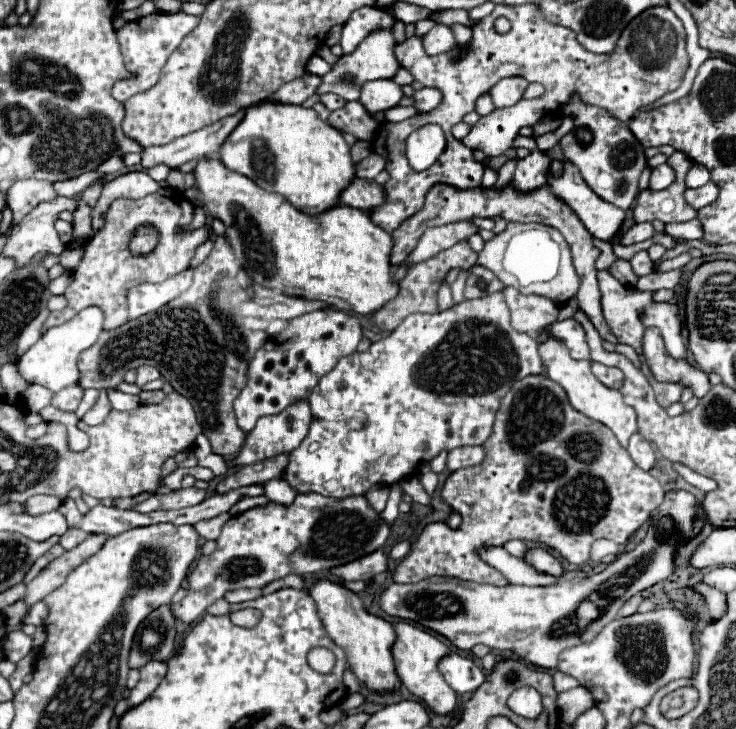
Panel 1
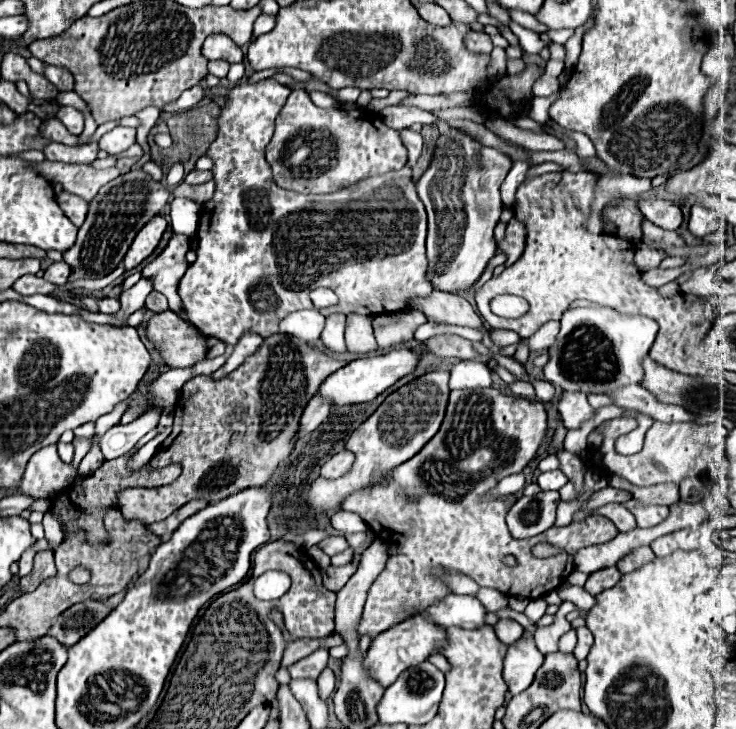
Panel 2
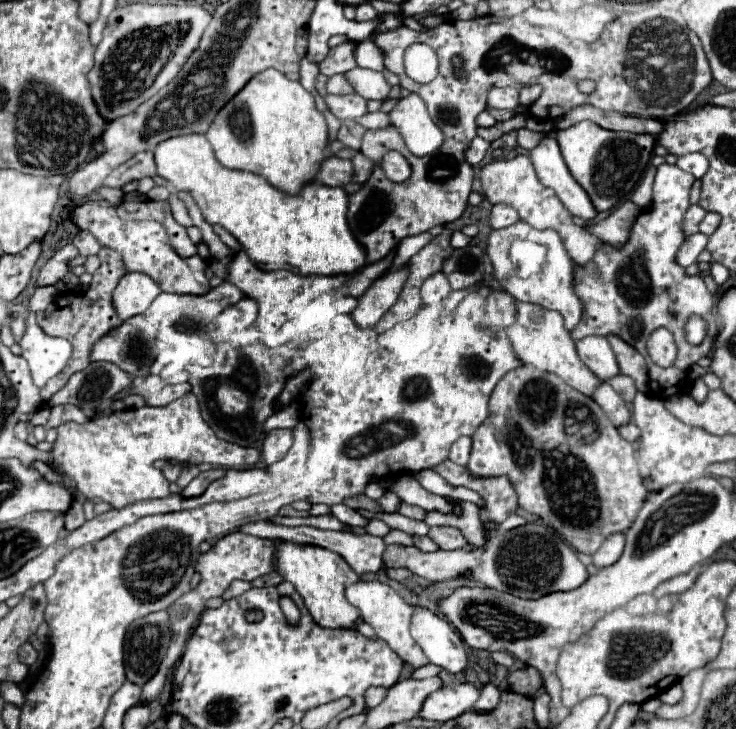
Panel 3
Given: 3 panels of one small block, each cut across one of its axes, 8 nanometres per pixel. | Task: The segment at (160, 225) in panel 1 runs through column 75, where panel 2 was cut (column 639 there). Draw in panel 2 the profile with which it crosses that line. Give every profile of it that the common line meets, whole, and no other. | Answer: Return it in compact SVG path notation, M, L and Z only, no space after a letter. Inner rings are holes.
M550 172L520 184L514 214L526 224L526 250L510 268L506 268L498 278L488 280L488 284L476 292L478 310L494 330L512 330L522 338L530 338L548 320L560 320L576 300L610 306L622 314L646 316L656 320L660 326L650 348L650 358L672 372L692 376L696 364L684 350L702 343L717 317L711 297L686 300L681 294L670 298L658 296L656 288L646 286L640 280L642 272L634 266L636 248L628 240L610 234L590 234L584 230L594 200L596 180L598 176L594 172ZM498 294L522 296L530 302L530 310L514 320L500 318L490 310L490 302Z

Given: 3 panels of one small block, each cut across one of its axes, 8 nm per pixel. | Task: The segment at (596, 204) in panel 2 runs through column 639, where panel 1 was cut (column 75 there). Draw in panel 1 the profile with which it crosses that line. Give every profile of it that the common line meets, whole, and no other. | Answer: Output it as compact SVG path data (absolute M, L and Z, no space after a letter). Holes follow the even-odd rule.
M86 172L86 174L82 174L82 176L78 176L78 178L54 182L54 190L56 190L58 196L74 198L74 196L78 196L82 190L86 190L88 186L92 186L98 178L100 178L98 172Z

